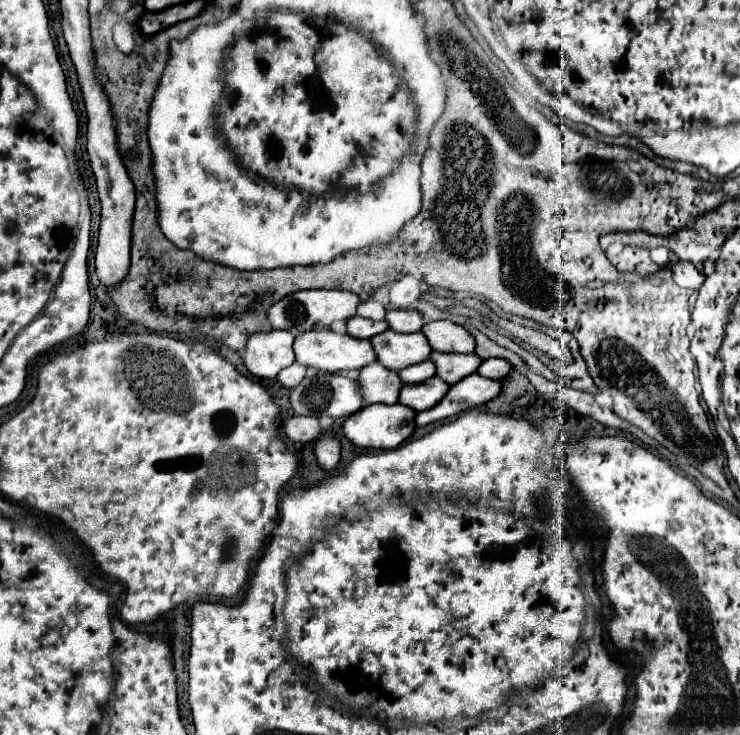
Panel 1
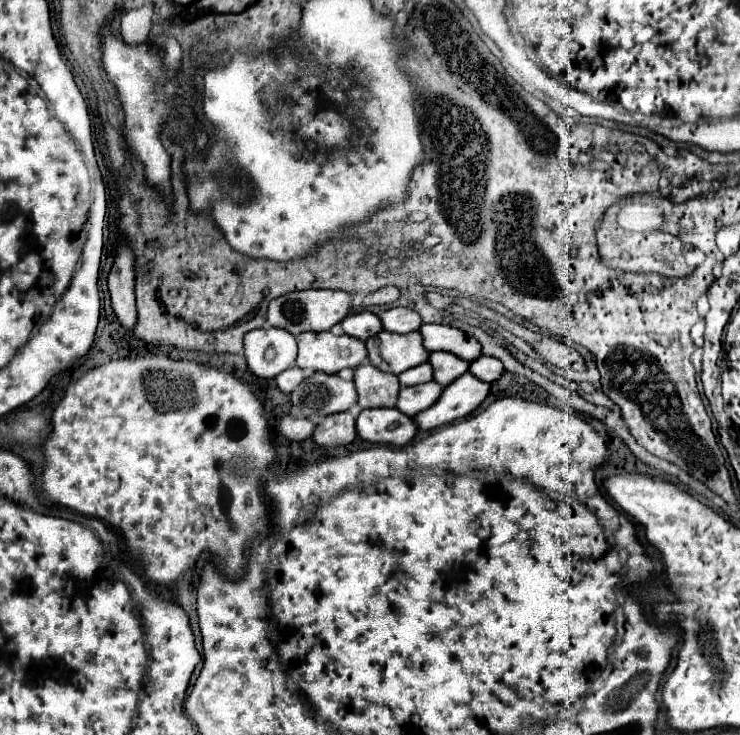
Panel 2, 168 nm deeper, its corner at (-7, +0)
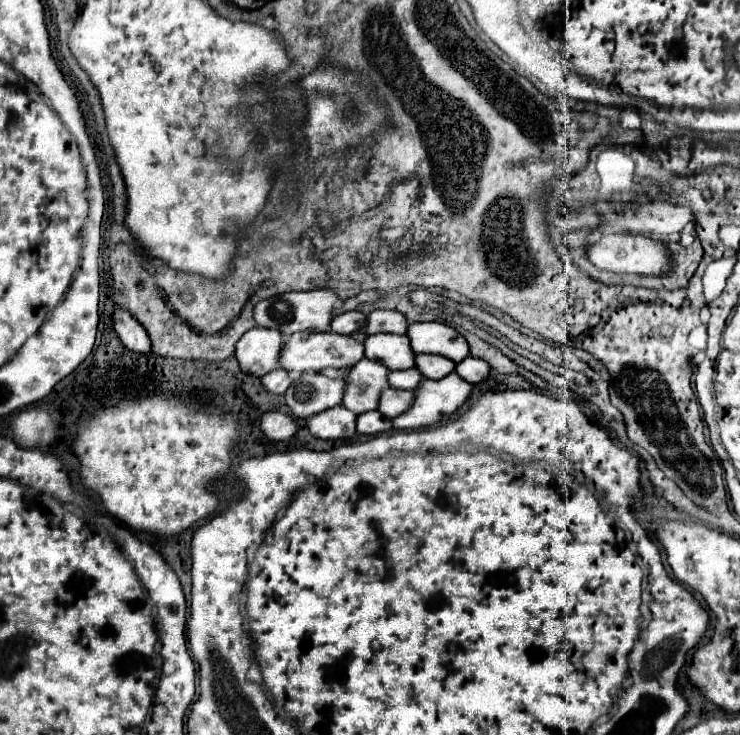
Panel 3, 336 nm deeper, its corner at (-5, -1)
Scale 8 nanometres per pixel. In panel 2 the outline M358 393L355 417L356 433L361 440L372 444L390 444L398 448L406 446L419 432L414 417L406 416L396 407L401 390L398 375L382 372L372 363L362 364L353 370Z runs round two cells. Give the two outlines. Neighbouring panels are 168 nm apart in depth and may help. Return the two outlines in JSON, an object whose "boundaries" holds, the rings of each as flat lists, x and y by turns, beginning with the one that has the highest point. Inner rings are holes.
{"boundaries":[[[372,363,354,368,353,373,358,393,356,410,396,407,401,390,398,375,382,372]],[[395,407,358,410,355,425,361,440,398,448,406,446,419,432,414,417,406,416]]]}

